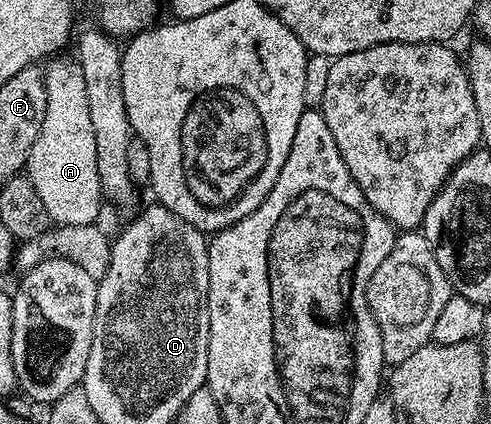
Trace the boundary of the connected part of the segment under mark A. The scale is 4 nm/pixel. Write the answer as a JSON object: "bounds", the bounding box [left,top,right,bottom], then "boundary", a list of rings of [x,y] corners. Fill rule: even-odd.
{"bounds":[25,61,105,226],"boundary":[[[78,61],[55,62],[46,67],[43,79],[47,89],[47,107],[45,120],[41,124],[41,132],[37,140],[33,140],[33,148],[27,157],[25,176],[37,188],[37,196],[41,196],[41,204],[45,204],[45,212],[52,223],[61,226],[90,226],[99,214],[99,205],[105,199],[101,192],[101,180],[97,176],[97,144],[93,141],[93,123],[89,117],[89,99],[85,97],[85,76],[81,76]]]}

